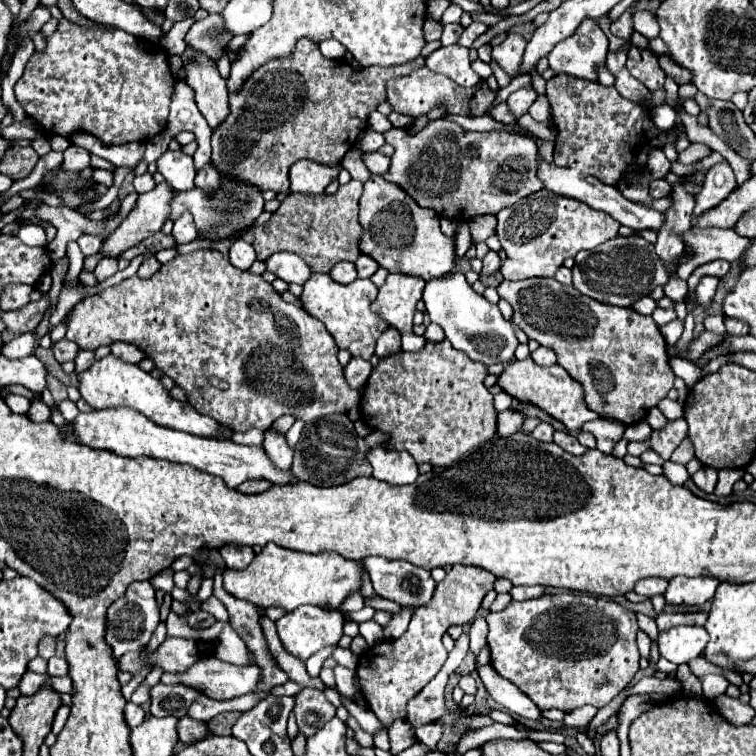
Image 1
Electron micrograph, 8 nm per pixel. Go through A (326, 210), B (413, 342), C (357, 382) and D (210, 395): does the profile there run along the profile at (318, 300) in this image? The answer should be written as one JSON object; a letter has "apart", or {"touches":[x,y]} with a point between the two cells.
{"A":{"touches":[321,272]},"B":{"touches":[375,312]},"C":{"touches":[361,358]},"D":{"touches":[320,322]}}

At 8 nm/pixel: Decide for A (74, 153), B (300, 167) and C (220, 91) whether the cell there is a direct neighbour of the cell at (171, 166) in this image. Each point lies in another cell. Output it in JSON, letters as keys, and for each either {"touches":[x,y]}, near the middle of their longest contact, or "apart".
{"A":"apart","B":"apart","C":"apart"}

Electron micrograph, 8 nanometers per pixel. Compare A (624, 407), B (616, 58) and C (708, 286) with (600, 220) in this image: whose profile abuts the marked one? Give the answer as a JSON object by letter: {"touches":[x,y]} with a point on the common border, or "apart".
{"A":{"touches":[529,278]},"B":"apart","C":"apart"}

